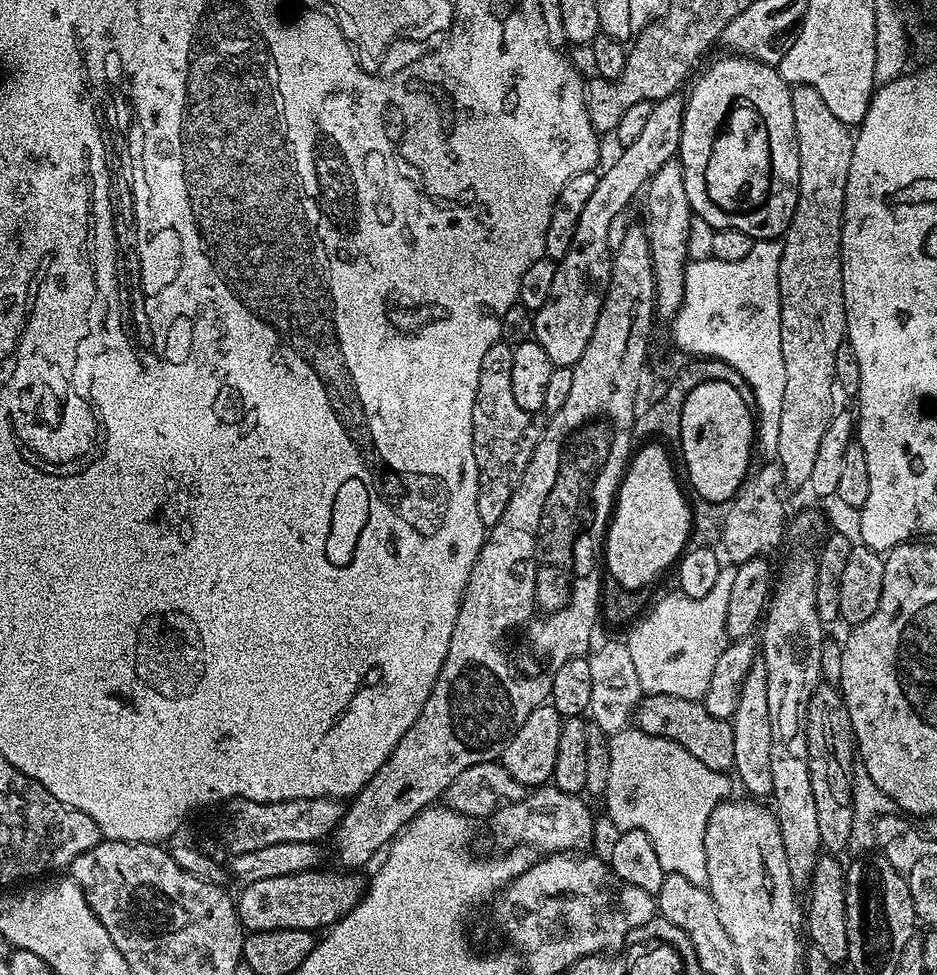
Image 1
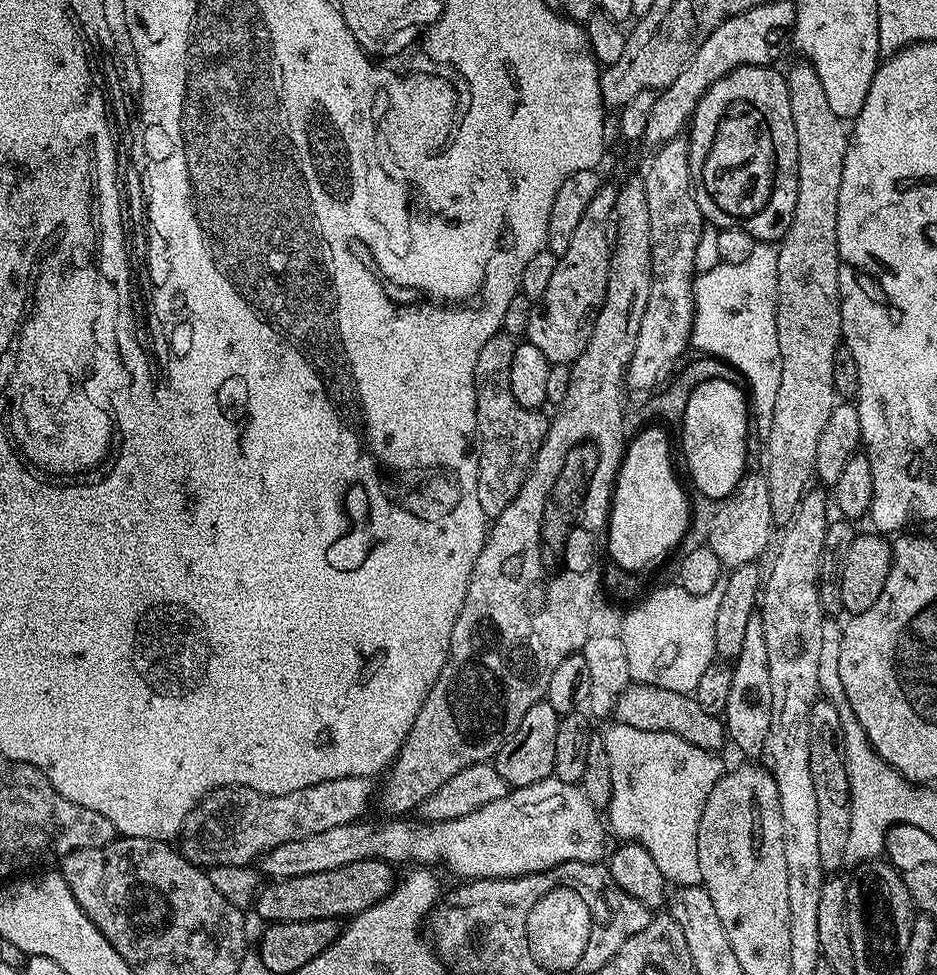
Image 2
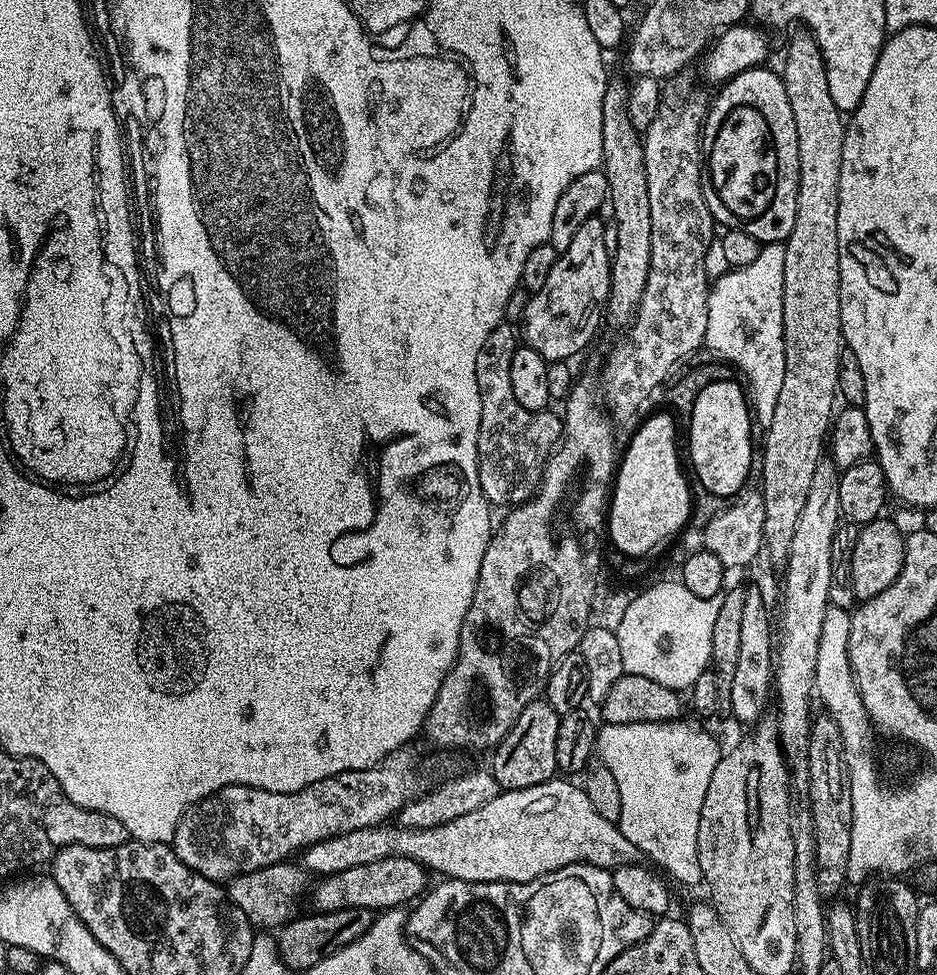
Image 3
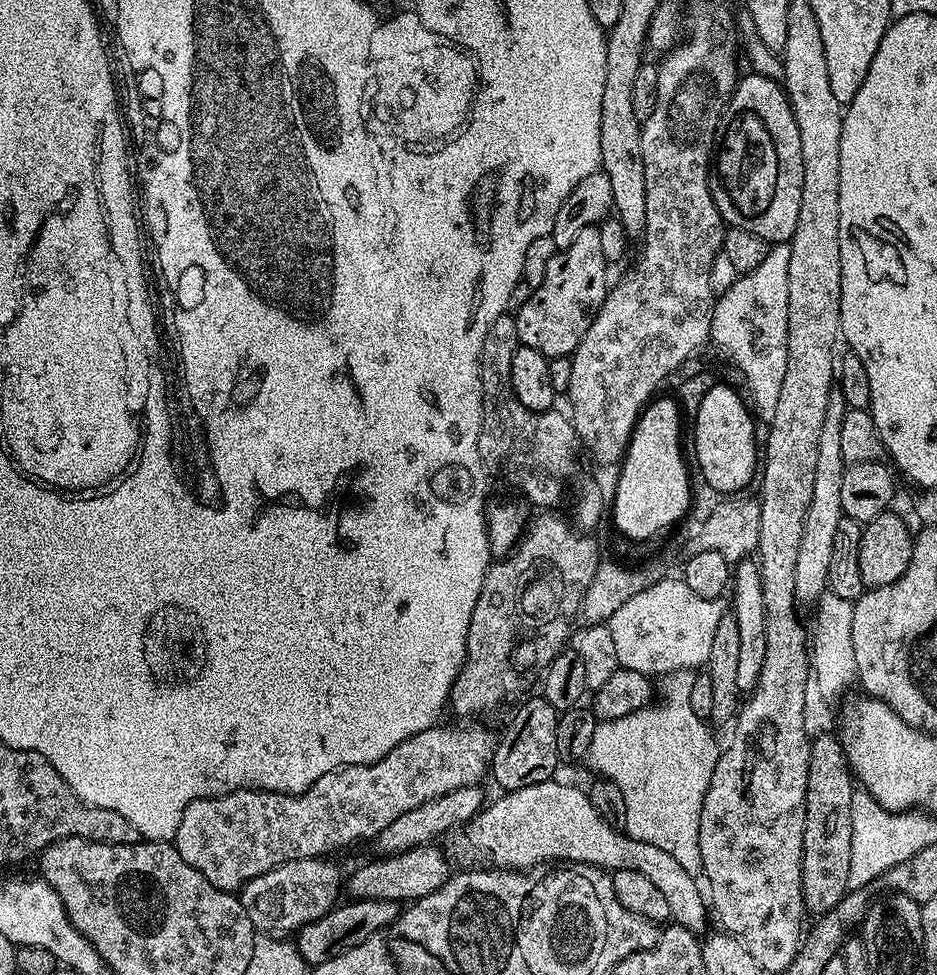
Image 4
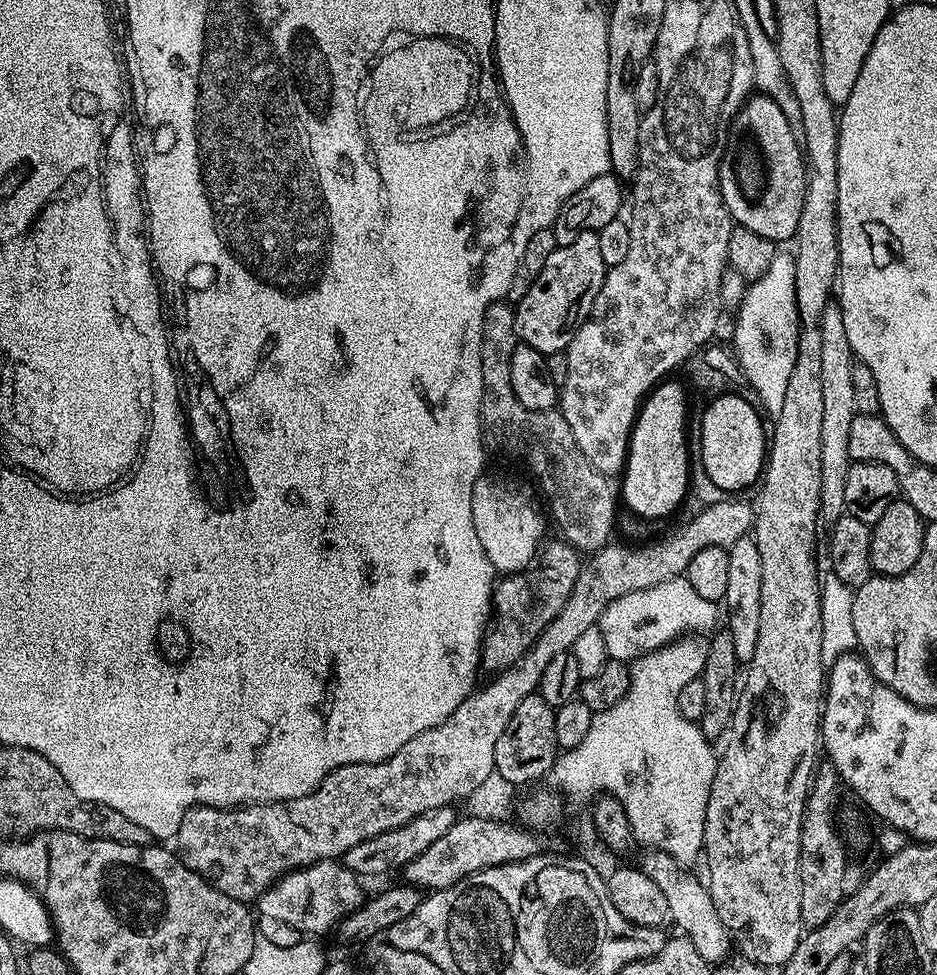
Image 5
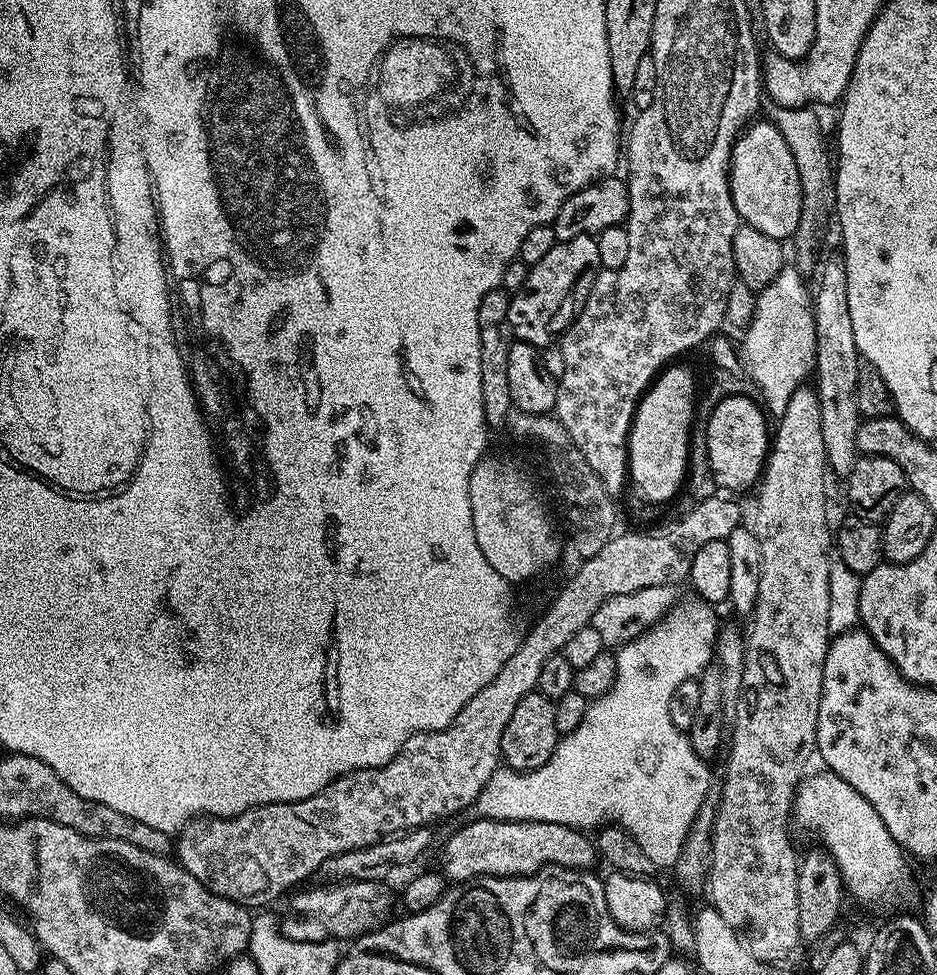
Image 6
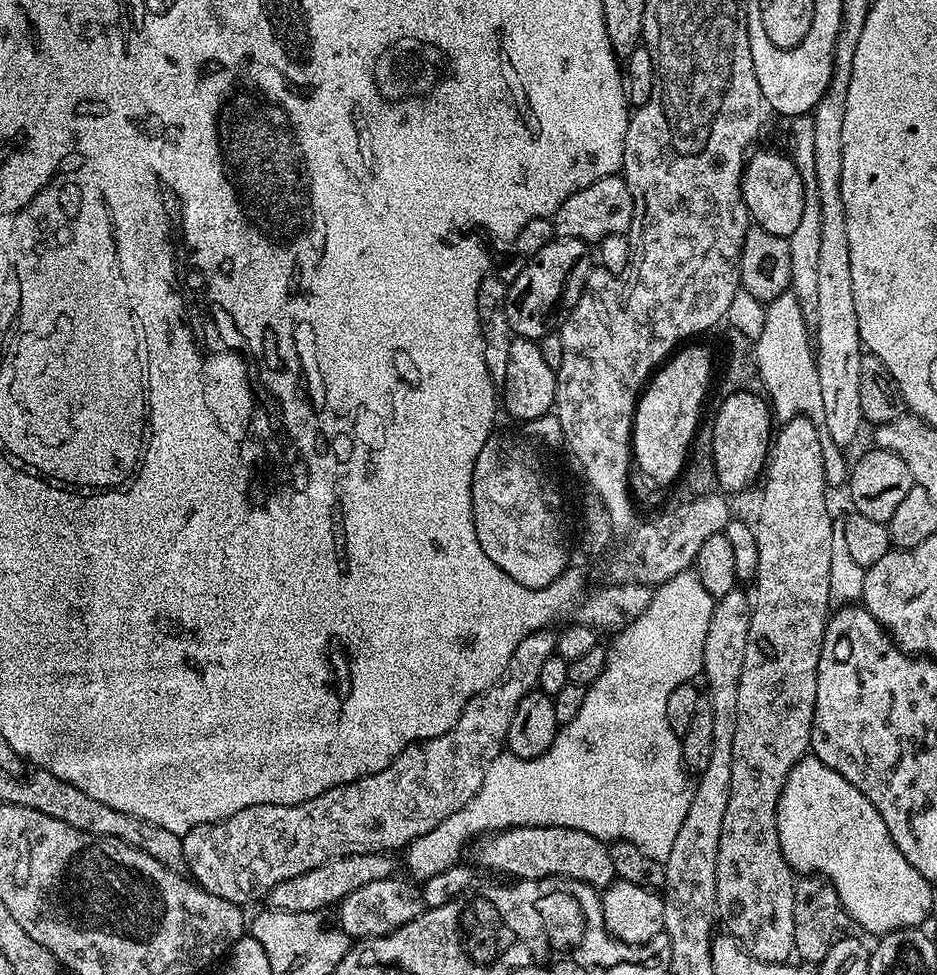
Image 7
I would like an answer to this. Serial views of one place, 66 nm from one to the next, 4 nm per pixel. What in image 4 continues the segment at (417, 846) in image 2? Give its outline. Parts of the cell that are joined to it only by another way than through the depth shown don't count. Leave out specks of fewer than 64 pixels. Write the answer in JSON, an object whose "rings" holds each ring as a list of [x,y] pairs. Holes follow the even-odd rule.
{"rings":[[[553,778],[541,784],[500,794],[493,804],[491,801],[481,808],[478,815],[473,820],[469,820],[463,828],[455,829],[451,833],[447,841],[448,848],[446,847],[451,859],[455,863],[457,860],[460,866],[491,866],[496,870],[532,870],[537,866],[551,865],[553,862],[590,864],[611,873],[618,870],[637,870],[640,874],[646,874],[650,882],[666,896],[671,912],[670,918],[675,923],[697,934],[703,933],[708,904],[701,887],[699,890],[696,884],[697,879],[684,870],[666,850],[659,849],[653,843],[634,839],[621,829],[606,823],[591,804],[588,793],[583,787],[575,788],[572,784],[559,784],[558,781],[559,779]]]}

